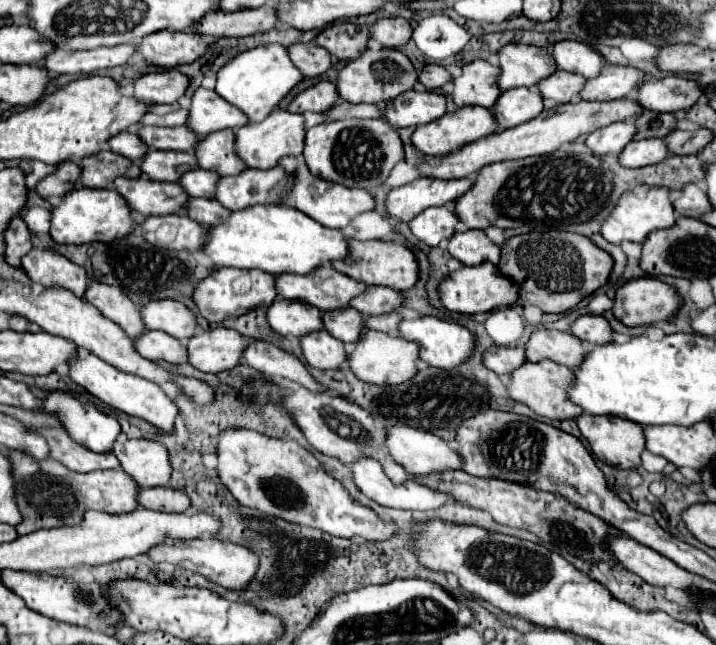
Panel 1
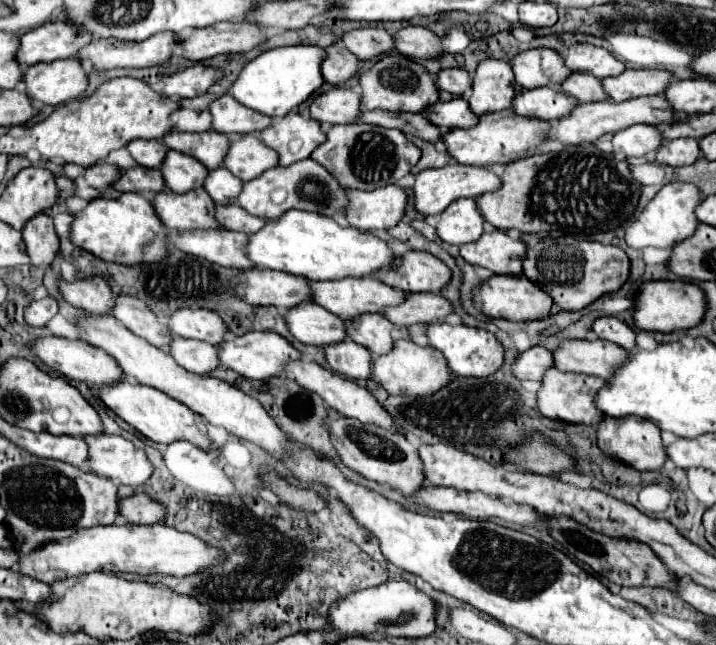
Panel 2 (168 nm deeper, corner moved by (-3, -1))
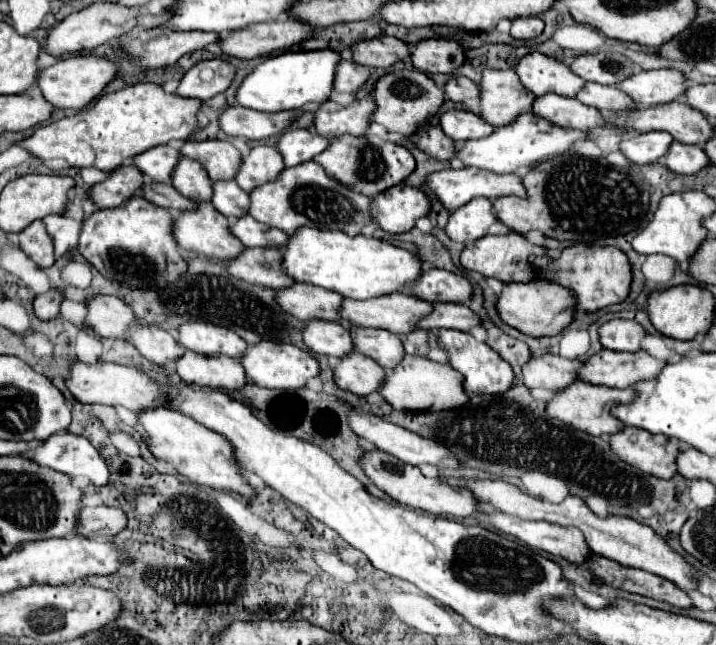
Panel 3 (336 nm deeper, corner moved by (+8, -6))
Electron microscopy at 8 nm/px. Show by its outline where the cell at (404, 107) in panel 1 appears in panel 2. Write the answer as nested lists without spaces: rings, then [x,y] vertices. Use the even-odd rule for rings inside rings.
[[[455,98],[449,102],[437,102],[427,108],[429,120],[441,128],[441,132],[449,132],[451,128],[473,128],[479,120],[477,114],[471,112],[467,100]]]

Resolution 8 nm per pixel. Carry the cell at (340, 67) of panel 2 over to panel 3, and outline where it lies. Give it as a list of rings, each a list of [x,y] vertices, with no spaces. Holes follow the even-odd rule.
[[[342,59],[338,63],[336,69],[336,77],[334,77],[334,84],[330,99],[336,102],[343,102],[345,98],[353,99],[356,89],[368,79],[370,69],[356,65],[354,61],[346,61]]]

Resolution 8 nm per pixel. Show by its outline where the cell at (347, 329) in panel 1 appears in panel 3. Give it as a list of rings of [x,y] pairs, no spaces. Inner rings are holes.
[[[350,327],[348,331],[350,331],[350,337],[352,337],[356,351],[374,359],[384,369],[394,369],[396,359],[400,359],[404,355],[404,349],[402,349],[398,335],[392,335],[386,329]]]

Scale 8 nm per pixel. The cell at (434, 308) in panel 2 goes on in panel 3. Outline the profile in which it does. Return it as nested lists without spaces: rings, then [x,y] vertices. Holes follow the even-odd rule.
[[[434,303],[432,313],[418,321],[418,329],[458,329],[458,331],[468,331],[470,327],[478,327],[478,325],[480,325],[480,319],[462,303]]]

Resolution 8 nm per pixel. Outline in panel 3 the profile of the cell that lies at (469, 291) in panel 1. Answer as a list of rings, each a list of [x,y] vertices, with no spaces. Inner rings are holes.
[[[528,281],[528,283],[506,283],[502,293],[498,295],[498,315],[500,319],[522,331],[530,337],[542,337],[542,335],[558,335],[562,329],[566,329],[572,321],[572,309],[574,301],[568,289],[560,289],[560,285],[552,285],[550,281]]]

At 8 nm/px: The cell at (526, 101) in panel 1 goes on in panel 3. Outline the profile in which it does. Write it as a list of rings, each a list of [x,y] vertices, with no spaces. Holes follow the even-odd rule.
[[[546,93],[538,97],[532,105],[532,113],[562,127],[572,127],[580,131],[590,131],[592,127],[600,127],[600,111],[588,105],[582,105],[576,99],[562,97],[556,93]]]

